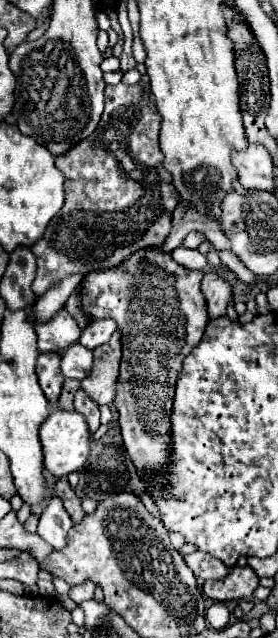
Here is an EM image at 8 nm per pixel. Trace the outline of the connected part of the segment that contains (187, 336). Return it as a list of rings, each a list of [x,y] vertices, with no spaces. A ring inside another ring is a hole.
[[[161,246],[141,248],[125,258],[125,262],[109,268],[89,272],[81,282],[81,308],[89,320],[113,318],[117,330],[121,332],[121,368],[117,378],[115,408],[119,412],[119,428],[125,442],[125,450],[137,470],[157,472],[169,464],[169,444],[171,444],[171,426],[169,414],[173,406],[175,380],[179,376],[185,356],[201,342],[205,326],[209,322],[205,296],[201,294],[203,270],[189,270],[179,266],[171,252],[165,252]]]

